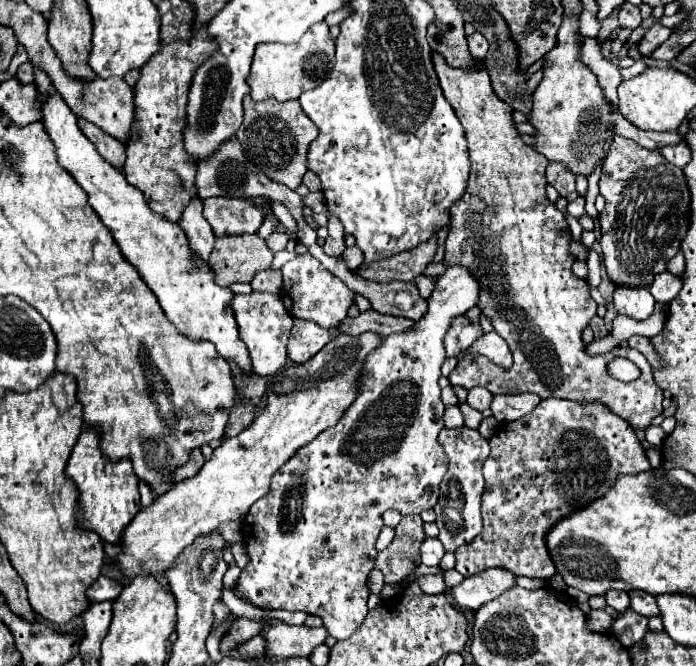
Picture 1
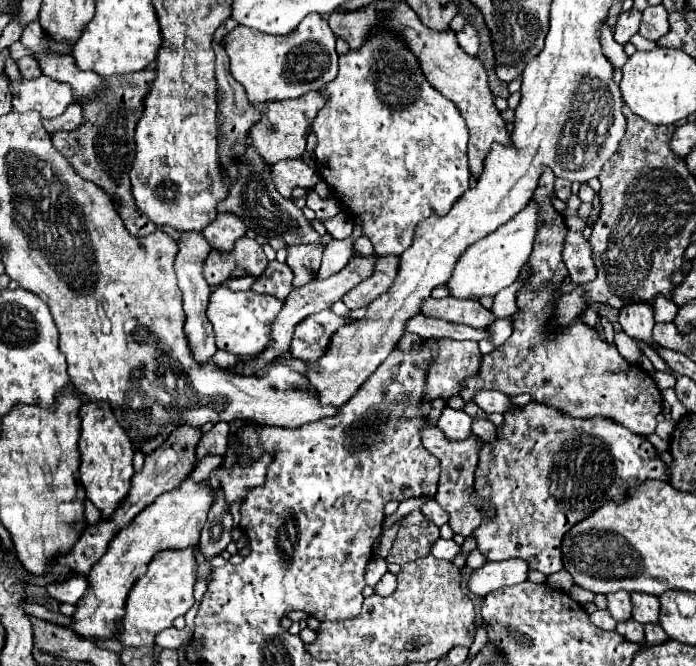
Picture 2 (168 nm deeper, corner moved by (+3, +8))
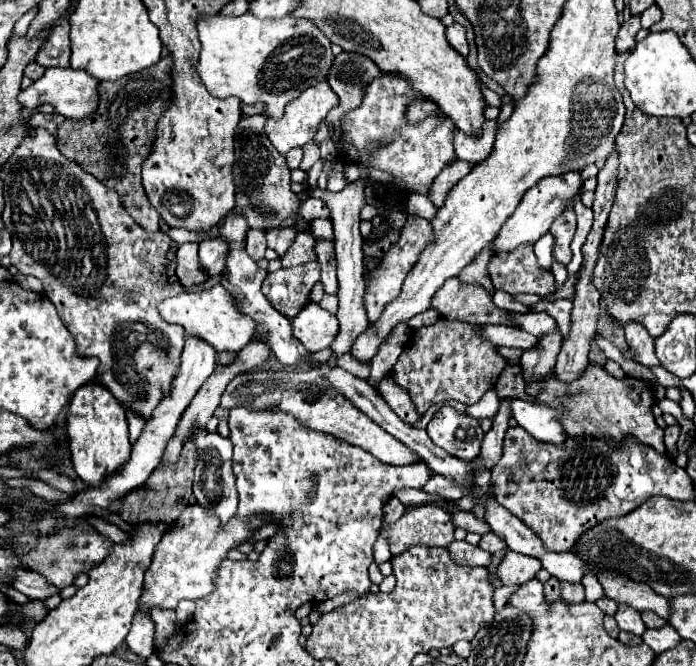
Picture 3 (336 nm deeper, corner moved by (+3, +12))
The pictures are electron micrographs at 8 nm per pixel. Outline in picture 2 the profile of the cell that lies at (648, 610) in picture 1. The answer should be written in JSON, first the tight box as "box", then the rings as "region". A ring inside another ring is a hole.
{"box":[631,592,659,624],"region":[[[633,592],[631,594],[633,602],[633,620],[641,624],[649,622],[659,622],[659,600],[655,596],[647,596],[645,592]]]}

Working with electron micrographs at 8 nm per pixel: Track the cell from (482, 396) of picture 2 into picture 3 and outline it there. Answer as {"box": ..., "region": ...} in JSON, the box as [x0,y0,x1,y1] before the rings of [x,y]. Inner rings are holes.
{"box":[511,398,569,446],"region":[[[515,398],[511,400],[511,410],[517,424],[525,428],[539,442],[559,446],[569,438],[569,434],[561,424],[561,412],[553,410],[551,406],[537,404],[537,402],[533,404],[533,402]]]}

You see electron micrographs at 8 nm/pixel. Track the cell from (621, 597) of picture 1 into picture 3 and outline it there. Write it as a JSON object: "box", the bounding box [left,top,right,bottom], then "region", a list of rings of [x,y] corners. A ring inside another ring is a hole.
{"box":[615,604,647,636],"region":[[[619,604],[615,620],[617,620],[617,624],[619,624],[621,630],[637,634],[637,636],[643,636],[643,632],[647,630],[645,624],[643,624],[643,620],[641,620],[641,614],[635,612],[633,608],[627,608],[625,604]]]}

